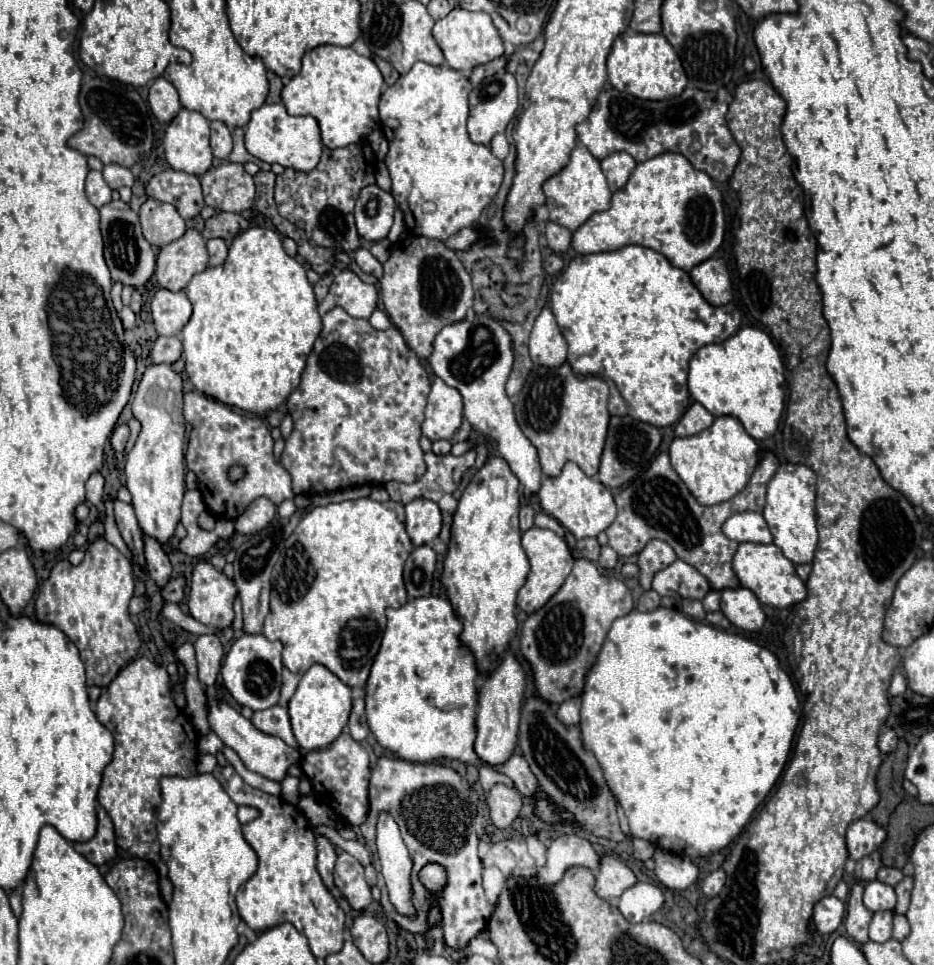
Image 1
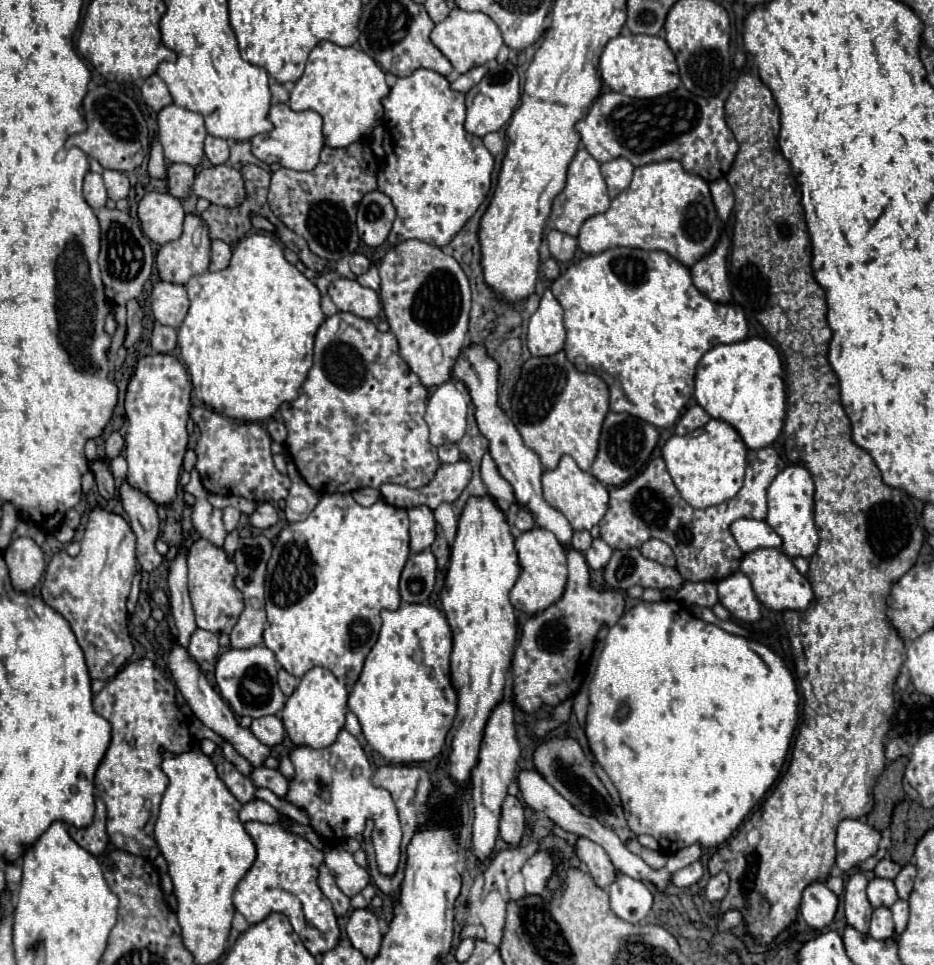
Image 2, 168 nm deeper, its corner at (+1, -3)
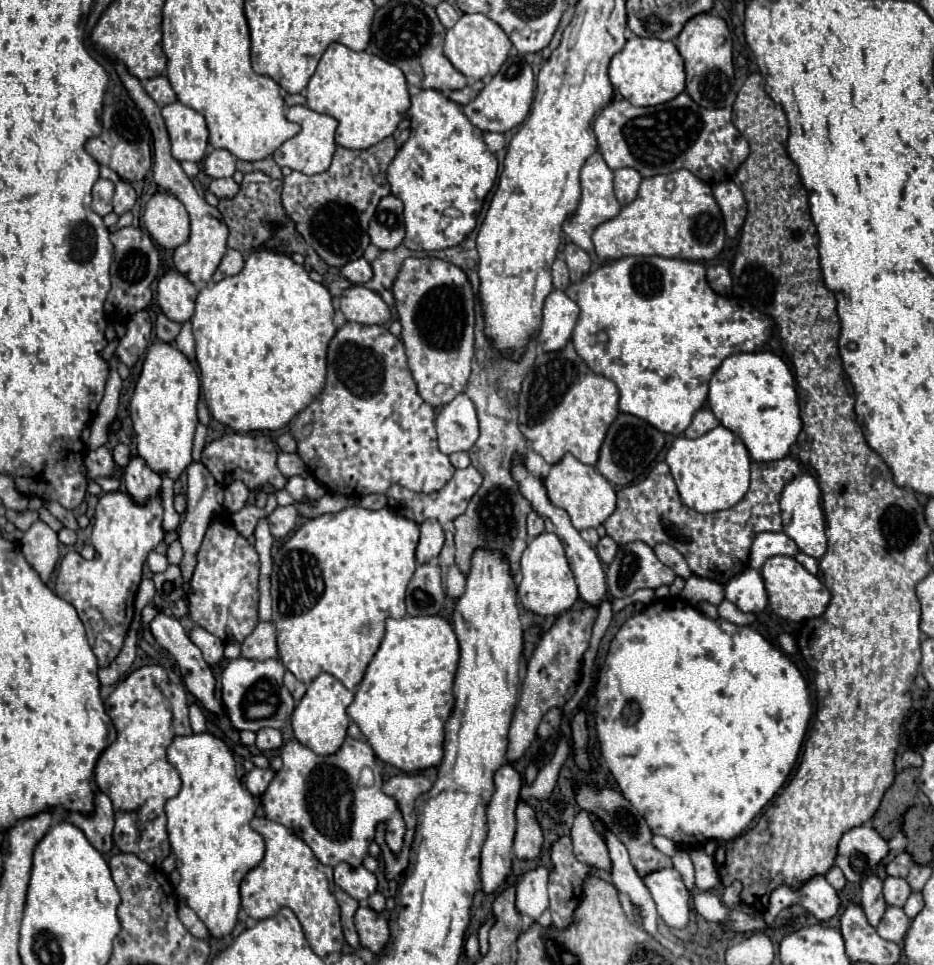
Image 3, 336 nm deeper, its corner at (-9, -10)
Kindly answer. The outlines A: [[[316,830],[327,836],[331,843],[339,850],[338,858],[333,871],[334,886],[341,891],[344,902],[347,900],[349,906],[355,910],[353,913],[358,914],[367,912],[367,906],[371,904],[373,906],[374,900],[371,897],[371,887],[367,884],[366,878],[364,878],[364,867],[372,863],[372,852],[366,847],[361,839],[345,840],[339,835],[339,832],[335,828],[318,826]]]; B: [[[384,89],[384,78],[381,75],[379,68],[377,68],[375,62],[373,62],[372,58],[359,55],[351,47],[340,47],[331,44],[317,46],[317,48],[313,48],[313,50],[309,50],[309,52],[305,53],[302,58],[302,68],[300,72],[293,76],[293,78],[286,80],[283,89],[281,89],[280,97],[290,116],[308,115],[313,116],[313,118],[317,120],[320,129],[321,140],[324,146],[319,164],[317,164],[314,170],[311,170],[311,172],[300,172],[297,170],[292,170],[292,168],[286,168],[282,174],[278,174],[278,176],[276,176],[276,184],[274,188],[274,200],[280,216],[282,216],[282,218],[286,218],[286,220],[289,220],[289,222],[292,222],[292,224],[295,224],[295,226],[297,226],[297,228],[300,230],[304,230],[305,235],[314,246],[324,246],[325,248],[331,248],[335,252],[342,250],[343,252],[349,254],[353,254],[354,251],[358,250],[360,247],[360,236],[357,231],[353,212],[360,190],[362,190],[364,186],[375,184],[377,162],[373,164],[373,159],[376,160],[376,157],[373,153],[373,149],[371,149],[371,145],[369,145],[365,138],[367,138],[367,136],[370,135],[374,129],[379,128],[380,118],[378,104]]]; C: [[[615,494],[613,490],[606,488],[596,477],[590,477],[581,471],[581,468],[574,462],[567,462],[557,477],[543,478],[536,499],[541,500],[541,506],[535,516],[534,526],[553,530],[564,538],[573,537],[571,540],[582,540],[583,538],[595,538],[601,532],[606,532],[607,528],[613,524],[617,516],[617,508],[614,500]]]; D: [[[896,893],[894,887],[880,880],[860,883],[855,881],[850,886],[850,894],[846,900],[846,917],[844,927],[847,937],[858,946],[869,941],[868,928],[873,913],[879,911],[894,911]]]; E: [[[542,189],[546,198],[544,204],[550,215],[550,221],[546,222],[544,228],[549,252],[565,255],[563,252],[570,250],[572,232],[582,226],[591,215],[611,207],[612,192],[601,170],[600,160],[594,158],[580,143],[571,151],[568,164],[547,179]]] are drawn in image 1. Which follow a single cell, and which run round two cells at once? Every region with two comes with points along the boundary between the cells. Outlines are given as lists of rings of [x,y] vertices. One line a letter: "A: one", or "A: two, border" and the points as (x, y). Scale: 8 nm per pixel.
A: two, border (339, 851), (344, 850), (350, 853), (364, 866)
B: two, border (364, 139), (342, 147), (324, 147)
C: two, border (538, 510), (542, 510), (550, 515), (567, 535)
D: two, border (863, 884), (862, 903), (872, 913)
E: two, border (550, 221), (559, 223), (571, 233)

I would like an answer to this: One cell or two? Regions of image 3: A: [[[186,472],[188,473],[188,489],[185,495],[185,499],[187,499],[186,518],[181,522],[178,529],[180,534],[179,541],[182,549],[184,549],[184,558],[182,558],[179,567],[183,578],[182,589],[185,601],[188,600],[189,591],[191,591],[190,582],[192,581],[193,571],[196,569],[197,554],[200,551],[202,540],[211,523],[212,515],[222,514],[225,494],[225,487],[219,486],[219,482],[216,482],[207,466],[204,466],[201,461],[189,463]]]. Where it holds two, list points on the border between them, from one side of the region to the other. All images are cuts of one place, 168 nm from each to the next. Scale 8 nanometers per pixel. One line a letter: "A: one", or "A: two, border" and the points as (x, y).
A: one

